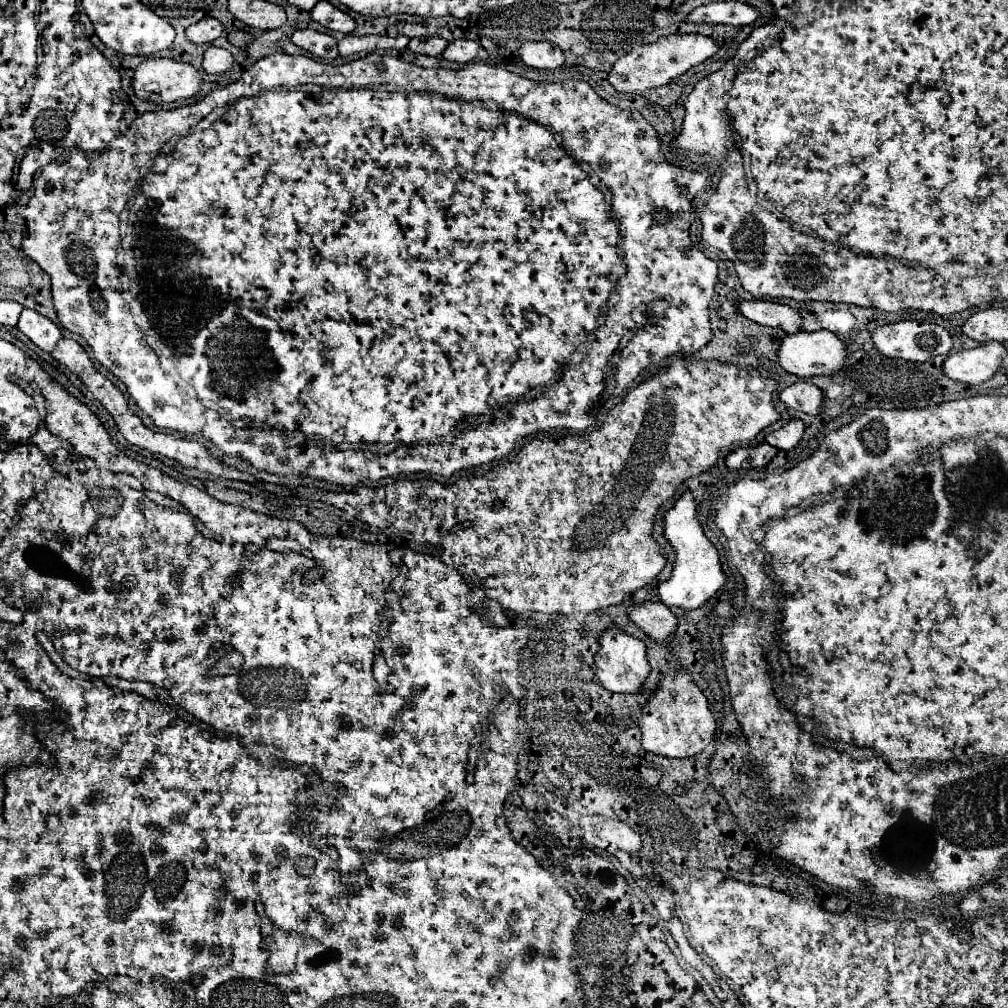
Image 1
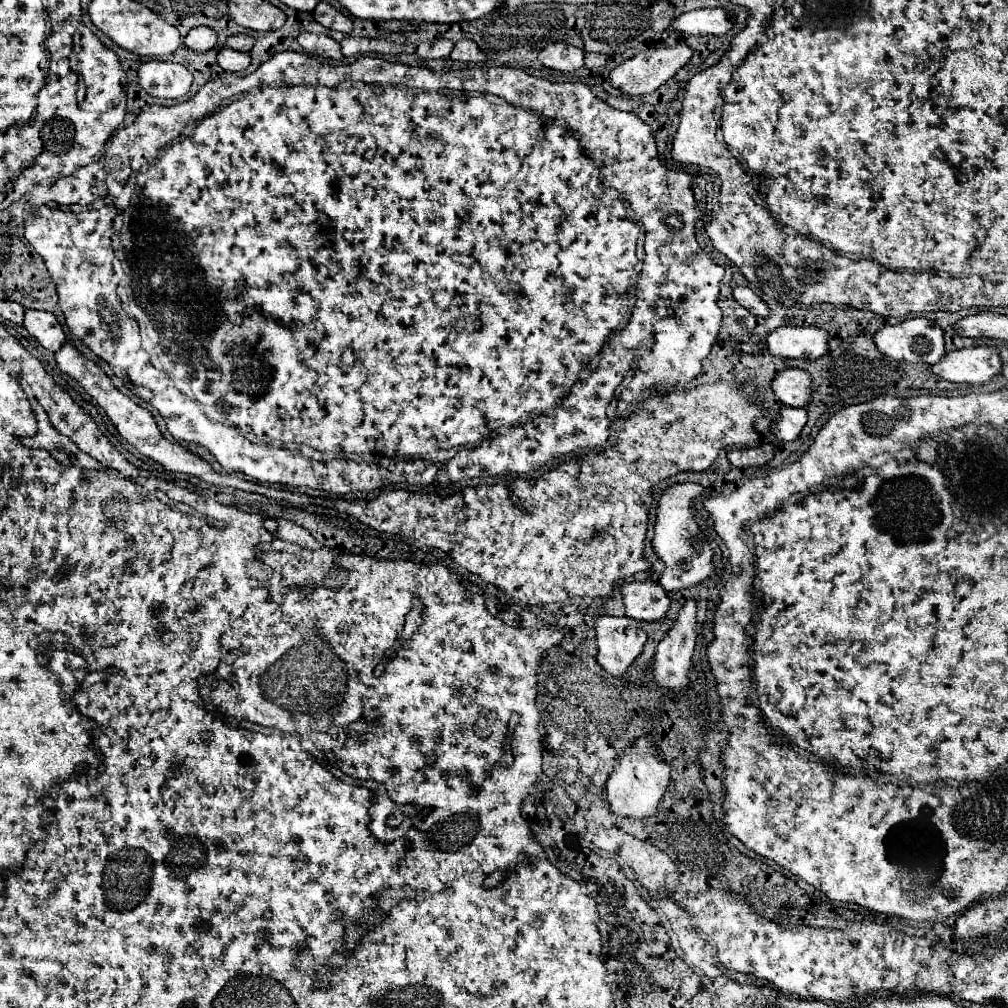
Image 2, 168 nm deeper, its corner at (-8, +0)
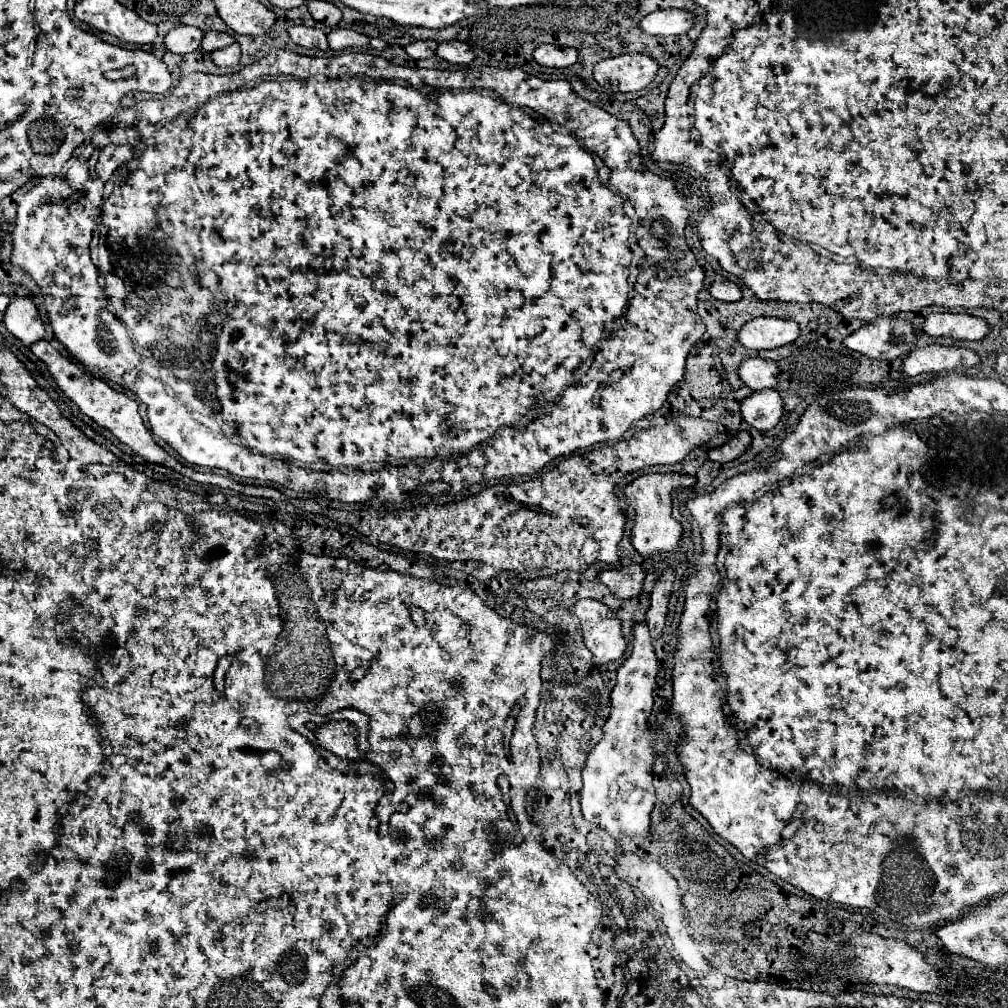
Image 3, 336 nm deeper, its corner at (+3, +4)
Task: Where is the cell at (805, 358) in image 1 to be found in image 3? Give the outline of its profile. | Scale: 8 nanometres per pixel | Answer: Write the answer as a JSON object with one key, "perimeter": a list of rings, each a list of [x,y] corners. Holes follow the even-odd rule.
{"perimeter":[[[754,318],[746,322],[738,334],[742,346],[752,350],[770,350],[792,344],[800,336],[800,328],[792,320],[782,318]]]}

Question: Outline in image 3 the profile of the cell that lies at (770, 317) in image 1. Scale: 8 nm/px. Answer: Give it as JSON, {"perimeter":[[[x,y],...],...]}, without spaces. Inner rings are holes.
{"perimeter":[[[716,276],[716,280],[710,286],[710,294],[722,302],[738,302],[742,298],[740,286],[726,280],[724,276]]]}

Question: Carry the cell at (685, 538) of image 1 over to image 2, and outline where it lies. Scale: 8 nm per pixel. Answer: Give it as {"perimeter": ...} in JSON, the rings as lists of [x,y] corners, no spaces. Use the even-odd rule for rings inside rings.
{"perimeter":[[[673,484],[661,492],[659,504],[657,504],[657,520],[655,520],[655,536],[651,540],[655,554],[659,560],[665,562],[665,570],[659,578],[659,584],[665,588],[665,592],[675,592],[681,588],[689,588],[699,584],[701,580],[715,574],[713,568],[713,552],[695,524],[691,516],[691,500],[697,498],[705,488],[701,484]]]}

